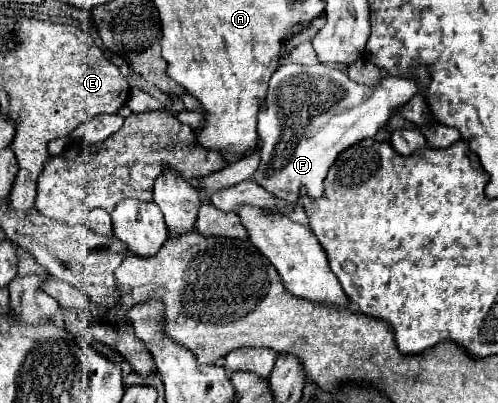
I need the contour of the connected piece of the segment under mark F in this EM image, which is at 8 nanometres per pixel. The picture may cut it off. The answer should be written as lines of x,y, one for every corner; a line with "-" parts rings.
281,64
275,74
269,80
265,102
259,110
259,122
257,122
257,134
261,140
261,164
253,176
253,180
263,186
267,192
287,200
295,202
299,198
301,186
307,188
307,194
317,198
323,194
323,180
327,176
329,166
335,162
337,154
349,148
351,144
373,138
379,128
387,124
393,110
401,104
405,104
413,94
419,92
419,86
401,76
387,76
381,80
377,88
361,86
353,82
345,72
341,72
335,66
327,64

